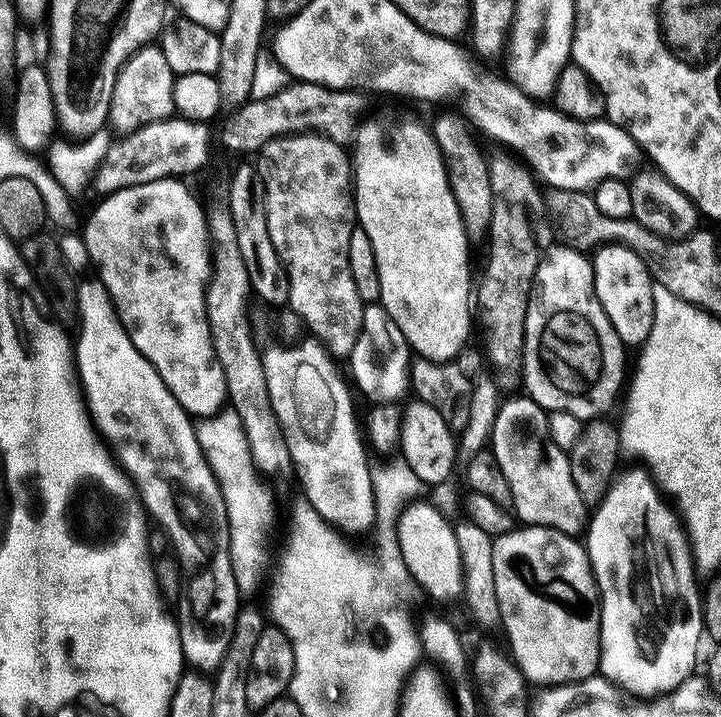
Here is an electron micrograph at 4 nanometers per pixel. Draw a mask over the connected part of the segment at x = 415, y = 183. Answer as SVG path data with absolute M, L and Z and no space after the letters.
M368 120L365 124L358 125L357 128L355 125L354 139L350 144L350 159L352 161L352 194L356 210L356 223L359 228L366 230L366 238L370 238L370 246L374 246L374 262L378 262L378 278L382 282L378 303L386 310L386 314L390 314L390 318L394 318L398 330L402 330L402 334L408 340L409 349L416 356L427 360L455 361L456 355L463 350L464 343L467 342L468 335L472 332L473 305L470 301L474 296L474 280L472 284L472 272L468 269L470 233L464 228L462 214L458 208L458 202L454 198L454 190L450 190L442 150L432 136L431 127L427 123L419 124L416 120Z

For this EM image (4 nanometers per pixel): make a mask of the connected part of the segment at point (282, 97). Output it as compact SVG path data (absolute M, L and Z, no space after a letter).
M288 82L278 94L270 94L270 98L261 100L249 99L248 103L239 105L236 112L220 128L220 140L232 152L259 153L266 142L279 136L294 136L302 132L318 132L321 136L328 136L336 144L347 145L350 140L350 124L348 128L348 96L344 90L333 90L317 84L303 82Z

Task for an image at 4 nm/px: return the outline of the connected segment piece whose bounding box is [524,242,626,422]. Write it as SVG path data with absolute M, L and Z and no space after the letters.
M557 242L549 252L547 249L541 255L540 265L532 283L532 297L526 310L524 340L600 340L604 350L604 366L598 388L594 388L590 394L582 394L580 400L574 394L564 396L562 392L544 392L546 388L538 388L538 394L542 394L542 398L548 394L550 400L539 400L536 405L543 408L545 413L572 414L582 422L591 422L603 417L603 412L611 410L620 387L622 392L626 384L626 345L618 338L614 326L610 326L606 310L602 310L602 306L596 301L592 263L581 249Z

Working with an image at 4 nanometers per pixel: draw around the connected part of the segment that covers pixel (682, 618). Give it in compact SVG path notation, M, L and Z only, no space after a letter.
M643 467L628 468L619 473L608 485L608 490L604 497L600 499L599 504L595 505L590 519L586 524L586 551L588 553L588 562L592 567L592 574L596 579L596 590L600 594L600 667L599 675L624 690L625 693L632 693L641 698L651 698L660 696L666 692L675 690L675 688L693 675L696 664L696 651L700 648L700 640L704 636L704 619L702 618L702 588L698 583L696 585L696 576L698 569L692 558L692 546L684 527L684 521L680 519L675 507L662 495L656 482L652 478L651 472Z

